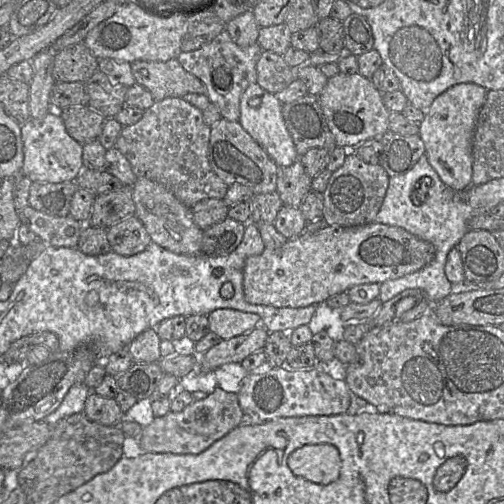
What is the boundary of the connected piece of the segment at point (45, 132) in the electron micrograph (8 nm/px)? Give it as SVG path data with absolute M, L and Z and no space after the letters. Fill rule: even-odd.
M51 110L42 119L30 118L21 125L24 161L22 174L32 182L62 183L76 180L84 168L83 145L66 131L59 110Z

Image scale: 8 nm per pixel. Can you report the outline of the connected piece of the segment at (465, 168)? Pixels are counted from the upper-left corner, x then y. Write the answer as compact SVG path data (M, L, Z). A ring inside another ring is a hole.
M474 83L456 84L435 98L419 124L418 135L425 145L424 155L440 180L455 192L465 192L472 185L473 137L487 92L487 89Z

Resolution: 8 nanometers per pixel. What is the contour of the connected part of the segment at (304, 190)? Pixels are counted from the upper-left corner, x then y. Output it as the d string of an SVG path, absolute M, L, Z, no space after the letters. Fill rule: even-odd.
M299 159L290 166L278 167L276 191L284 205L298 208L311 191L311 182Z

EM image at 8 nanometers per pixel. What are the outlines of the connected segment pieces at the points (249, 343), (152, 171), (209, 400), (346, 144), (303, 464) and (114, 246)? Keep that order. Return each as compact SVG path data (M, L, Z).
M254 328L242 335L222 340L198 356L199 371L213 371L227 363L241 363L249 355L263 350L268 337L267 331Z
M168 97L154 102L137 123L124 126L114 147L127 158L136 177L145 177L163 185L181 203L191 208L204 199L223 199L229 187L210 166L208 160L210 131L211 127L205 124L200 109L180 97Z
M217 388L202 400L193 401L180 412L168 412L142 429L140 447L149 453L199 454L237 426L245 423L237 393Z
M339 73L328 78L318 99L329 129L335 137L336 146L353 150L364 141L393 134L389 133L390 111L384 105L382 95L370 79L359 73Z
M320 443L296 449L289 455L287 464L294 475L327 485L339 477L342 460L334 445Z
M136 215L127 217L107 228L111 251L132 256L140 253L152 242L143 223Z

